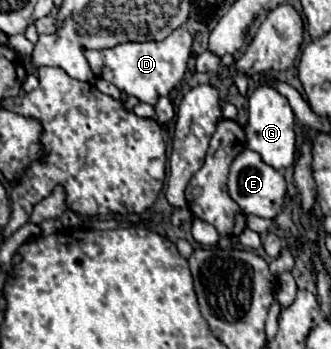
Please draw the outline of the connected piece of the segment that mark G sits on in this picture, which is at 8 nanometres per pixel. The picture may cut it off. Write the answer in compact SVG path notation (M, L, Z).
M270 84L258 86L248 98L248 126L246 126L246 146L262 156L262 160L276 168L288 168L296 160L296 116L286 100L276 88Z

